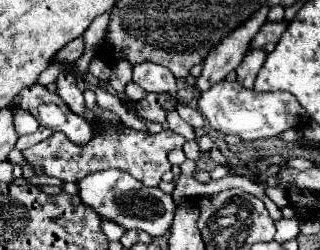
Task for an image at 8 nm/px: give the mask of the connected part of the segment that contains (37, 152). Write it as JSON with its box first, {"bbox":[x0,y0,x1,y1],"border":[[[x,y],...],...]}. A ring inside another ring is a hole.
{"bbox":[23,123,185,187],"border":[[[91,123],[93,137],[87,145],[75,145],[73,141],[67,141],[65,133],[55,131],[49,139],[29,147],[23,151],[23,157],[27,163],[41,167],[45,175],[57,177],[61,181],[79,181],[87,173],[101,171],[101,169],[121,169],[131,173],[135,179],[143,181],[143,185],[157,187],[161,183],[161,175],[171,169],[171,163],[167,161],[167,153],[171,149],[183,147],[185,139],[177,133],[163,131],[157,135],[149,135],[143,131],[135,131],[123,123],[119,123],[121,129],[103,129],[101,123]]]}

